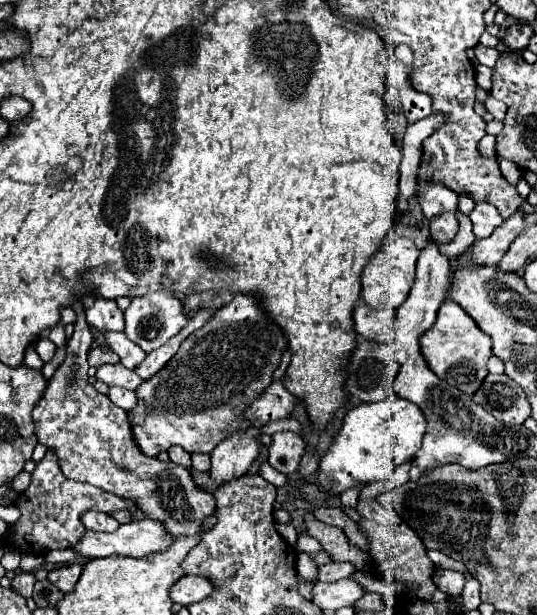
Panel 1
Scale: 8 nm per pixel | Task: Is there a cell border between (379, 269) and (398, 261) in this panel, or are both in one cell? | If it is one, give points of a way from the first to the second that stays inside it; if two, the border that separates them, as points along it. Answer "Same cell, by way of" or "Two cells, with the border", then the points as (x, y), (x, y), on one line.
Same cell, by way of (388, 263)

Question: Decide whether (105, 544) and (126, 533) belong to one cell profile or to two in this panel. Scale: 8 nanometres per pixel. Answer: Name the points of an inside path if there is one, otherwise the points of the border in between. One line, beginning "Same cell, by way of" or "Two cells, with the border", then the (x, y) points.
Same cell, by way of (116, 540)

